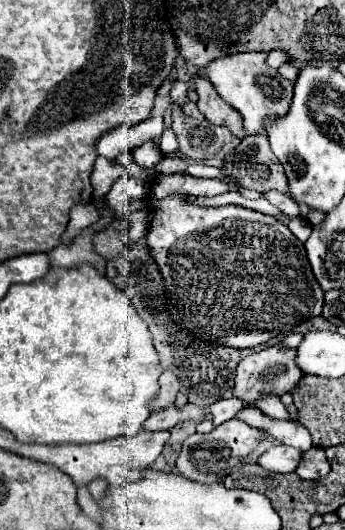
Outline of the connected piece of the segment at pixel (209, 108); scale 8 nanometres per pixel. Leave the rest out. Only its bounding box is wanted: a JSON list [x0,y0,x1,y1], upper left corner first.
[194,76,248,138]

